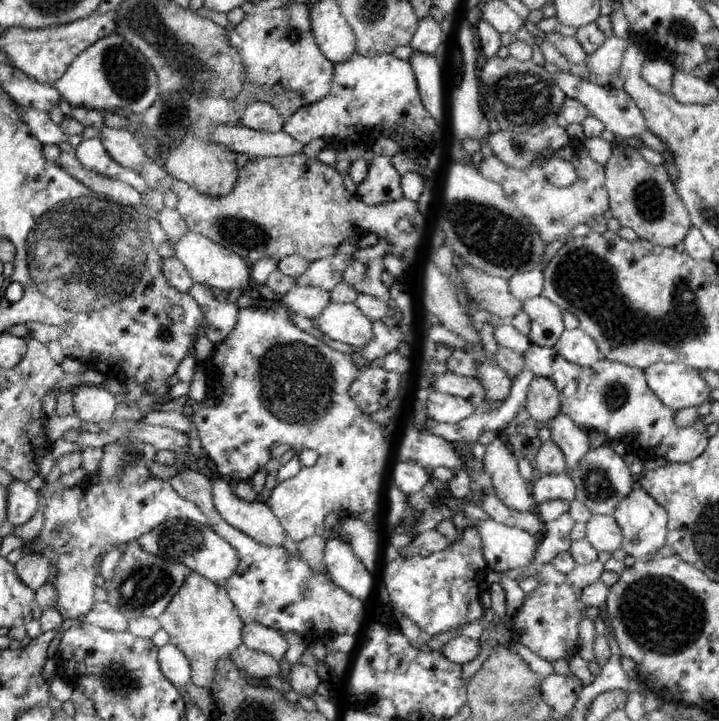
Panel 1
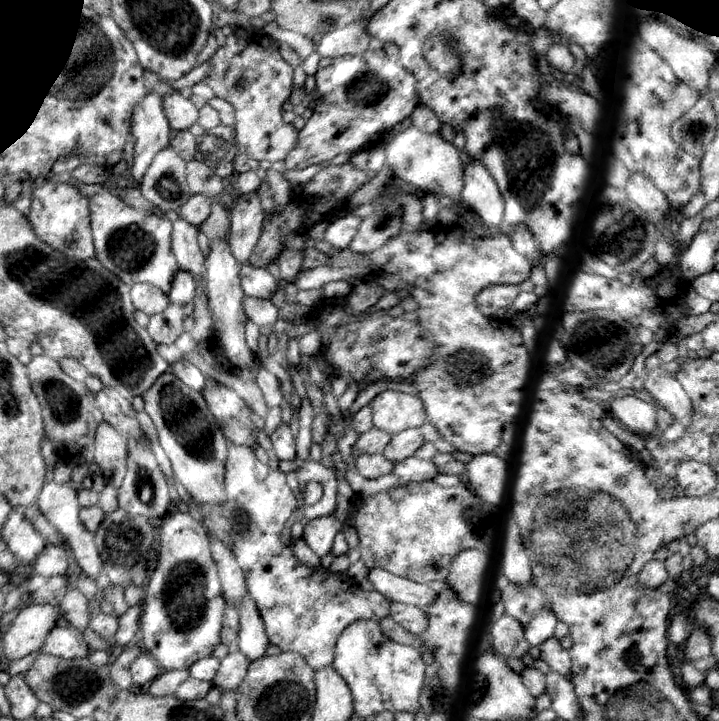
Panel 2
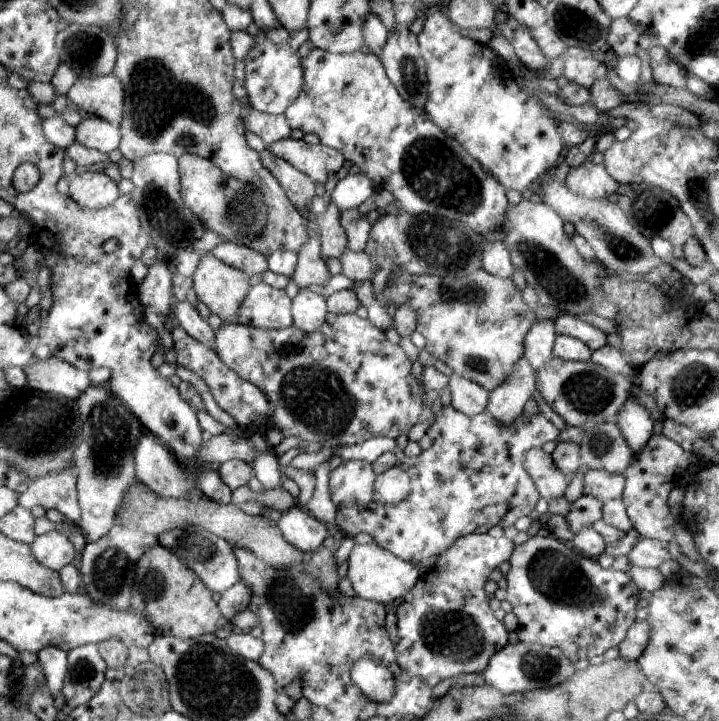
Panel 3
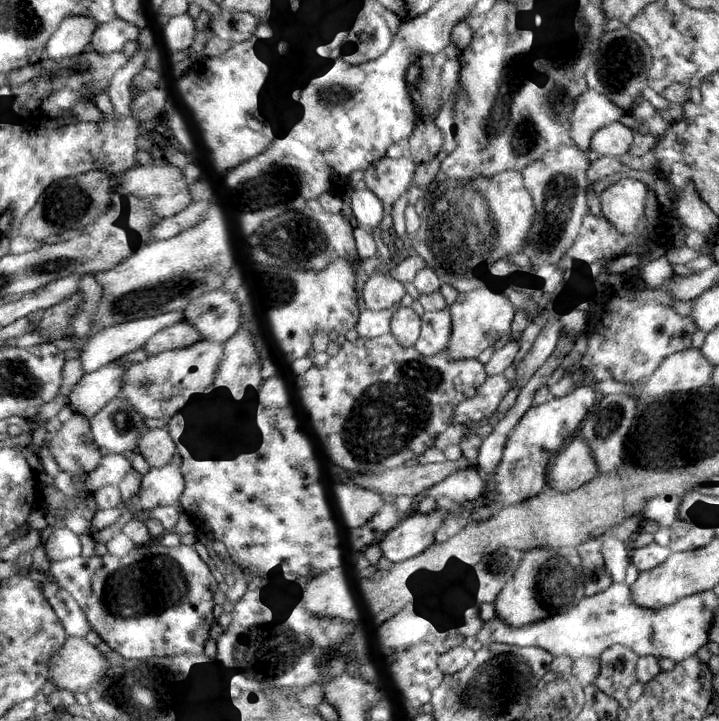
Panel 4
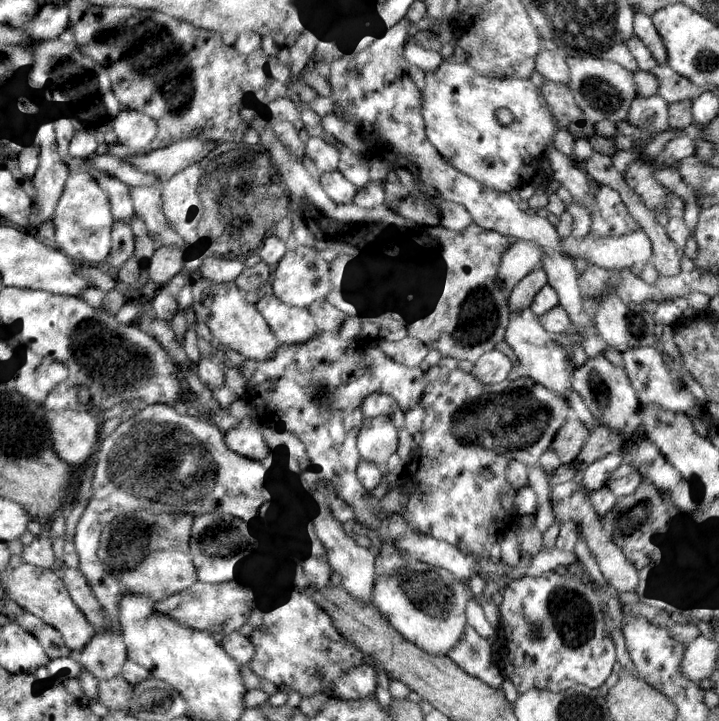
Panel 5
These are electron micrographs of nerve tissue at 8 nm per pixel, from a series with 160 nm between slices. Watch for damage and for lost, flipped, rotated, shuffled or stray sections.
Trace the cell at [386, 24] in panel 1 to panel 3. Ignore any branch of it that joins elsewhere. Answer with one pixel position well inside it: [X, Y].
[337, 17]

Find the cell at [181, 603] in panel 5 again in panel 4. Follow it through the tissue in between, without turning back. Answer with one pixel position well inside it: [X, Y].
[601, 621]

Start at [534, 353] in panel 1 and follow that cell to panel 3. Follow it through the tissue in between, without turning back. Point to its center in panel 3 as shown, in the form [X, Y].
[585, 395]

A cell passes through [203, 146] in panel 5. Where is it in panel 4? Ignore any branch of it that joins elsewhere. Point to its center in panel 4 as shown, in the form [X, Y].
[555, 183]

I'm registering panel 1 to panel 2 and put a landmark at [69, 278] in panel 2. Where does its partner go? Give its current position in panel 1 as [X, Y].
[657, 340]

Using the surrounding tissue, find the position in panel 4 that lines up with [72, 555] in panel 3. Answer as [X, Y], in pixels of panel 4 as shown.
[631, 559]

